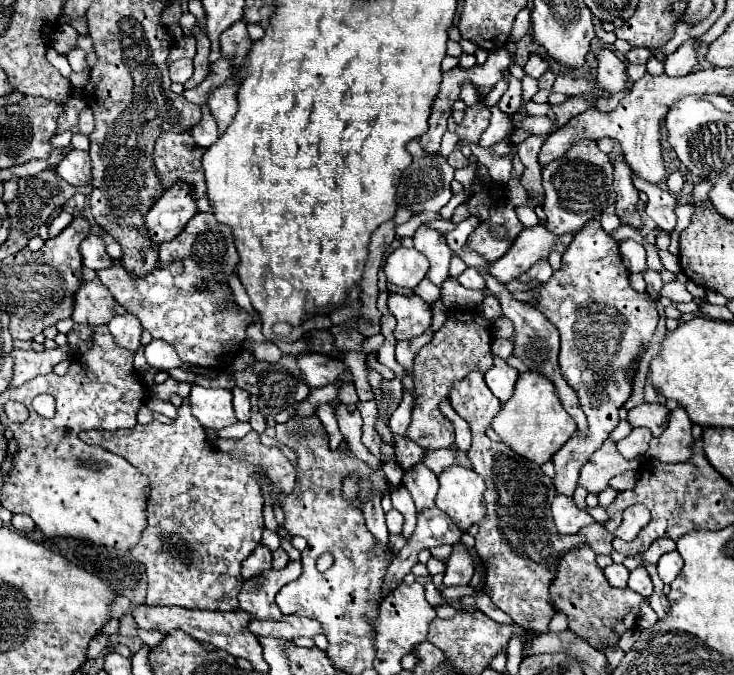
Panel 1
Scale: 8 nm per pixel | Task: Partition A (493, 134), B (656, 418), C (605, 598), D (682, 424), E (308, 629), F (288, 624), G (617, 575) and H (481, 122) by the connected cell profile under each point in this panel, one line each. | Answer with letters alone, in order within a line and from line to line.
A
B
C
D
E F
G
H

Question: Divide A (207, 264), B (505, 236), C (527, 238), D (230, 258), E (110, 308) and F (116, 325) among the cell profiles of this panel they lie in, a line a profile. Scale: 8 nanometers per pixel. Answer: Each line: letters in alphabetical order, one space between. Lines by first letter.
A D
B
C
E
F

